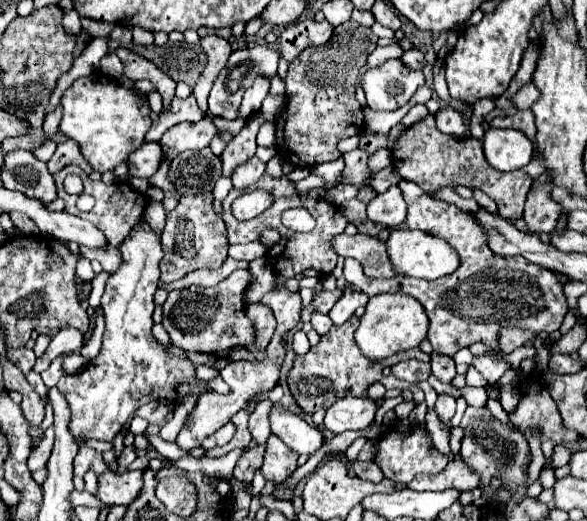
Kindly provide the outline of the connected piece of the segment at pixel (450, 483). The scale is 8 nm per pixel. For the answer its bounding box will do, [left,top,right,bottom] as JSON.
[407,455,481,491]

